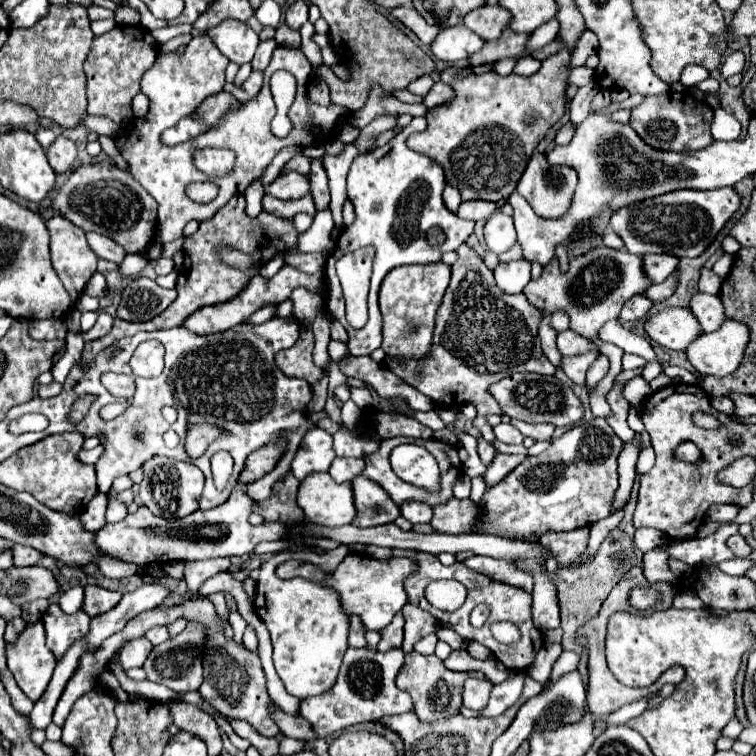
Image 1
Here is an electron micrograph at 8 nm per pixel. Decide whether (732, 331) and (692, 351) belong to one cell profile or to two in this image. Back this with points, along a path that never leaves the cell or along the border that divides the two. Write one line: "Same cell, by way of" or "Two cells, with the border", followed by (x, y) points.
Same cell, by way of (724, 346)

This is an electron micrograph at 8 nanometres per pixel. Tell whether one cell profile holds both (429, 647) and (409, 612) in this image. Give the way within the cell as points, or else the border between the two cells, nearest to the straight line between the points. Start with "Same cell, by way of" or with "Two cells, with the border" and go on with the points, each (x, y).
Two cells, with the border (414, 651), (414, 647), (417, 645), (417, 642), (420, 642), (423, 638), (425, 638), (425, 636), (435, 633)

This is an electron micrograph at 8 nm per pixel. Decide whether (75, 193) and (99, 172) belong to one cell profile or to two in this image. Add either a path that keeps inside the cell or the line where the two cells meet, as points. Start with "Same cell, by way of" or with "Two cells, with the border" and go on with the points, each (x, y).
Same cell, by way of (84, 180)

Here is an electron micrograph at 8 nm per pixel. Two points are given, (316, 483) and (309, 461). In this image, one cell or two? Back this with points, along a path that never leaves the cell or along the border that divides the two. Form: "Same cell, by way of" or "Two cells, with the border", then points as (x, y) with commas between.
Two cells, with the border (300, 483), (302, 481), (305, 481), (305, 478), (308, 478), (309, 474), (328, 472)

